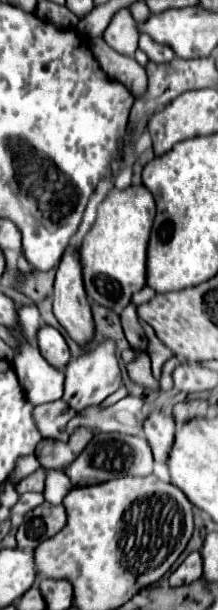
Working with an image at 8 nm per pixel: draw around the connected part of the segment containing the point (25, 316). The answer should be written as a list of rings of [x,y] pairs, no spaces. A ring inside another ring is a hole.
[[[36,304],[20,308],[20,322],[22,322],[22,334],[28,336],[31,342],[36,343],[36,332],[40,328],[40,310]]]

